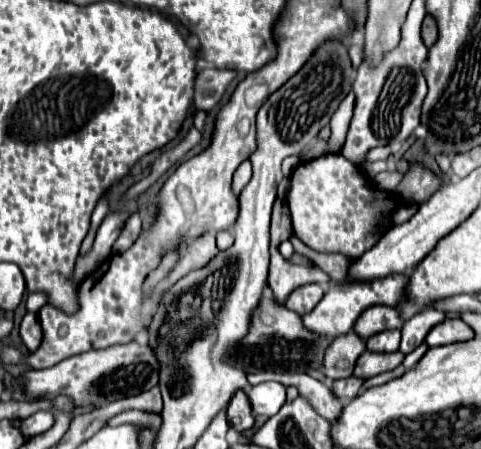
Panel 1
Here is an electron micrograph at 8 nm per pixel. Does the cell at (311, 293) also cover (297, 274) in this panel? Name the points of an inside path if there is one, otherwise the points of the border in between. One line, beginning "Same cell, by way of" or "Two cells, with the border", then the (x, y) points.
Two cells, with the border (285, 305), (286, 300), (290, 297), (290, 294), (292, 294), (292, 292), (294, 292), (296, 288), (302, 287), (304, 284), (321, 284), (326, 290)

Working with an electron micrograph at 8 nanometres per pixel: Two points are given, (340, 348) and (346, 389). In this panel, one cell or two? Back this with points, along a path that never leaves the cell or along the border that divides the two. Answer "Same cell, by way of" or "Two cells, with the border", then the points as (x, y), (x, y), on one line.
Two cells, with the border (329, 382), (349, 378), (353, 375)

